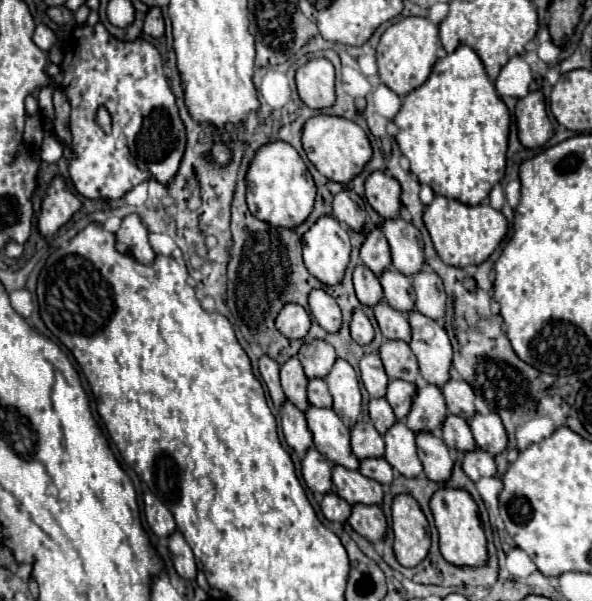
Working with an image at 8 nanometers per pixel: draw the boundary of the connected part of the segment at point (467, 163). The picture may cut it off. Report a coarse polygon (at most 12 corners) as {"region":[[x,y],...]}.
{"region":[[470,46],[394,118],[410,172],[474,206],[506,174],[510,112]]}

